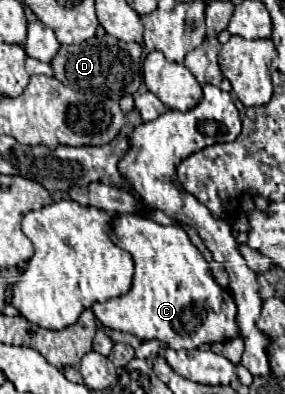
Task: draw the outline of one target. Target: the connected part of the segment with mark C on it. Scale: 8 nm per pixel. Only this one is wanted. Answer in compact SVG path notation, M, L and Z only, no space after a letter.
M124 214L112 216L108 236L132 256L134 278L132 288L124 296L92 304L92 312L104 326L130 332L140 340L158 338L176 350L192 350L200 344L240 336L234 298L214 282L208 262L180 224L162 226L140 214Z

